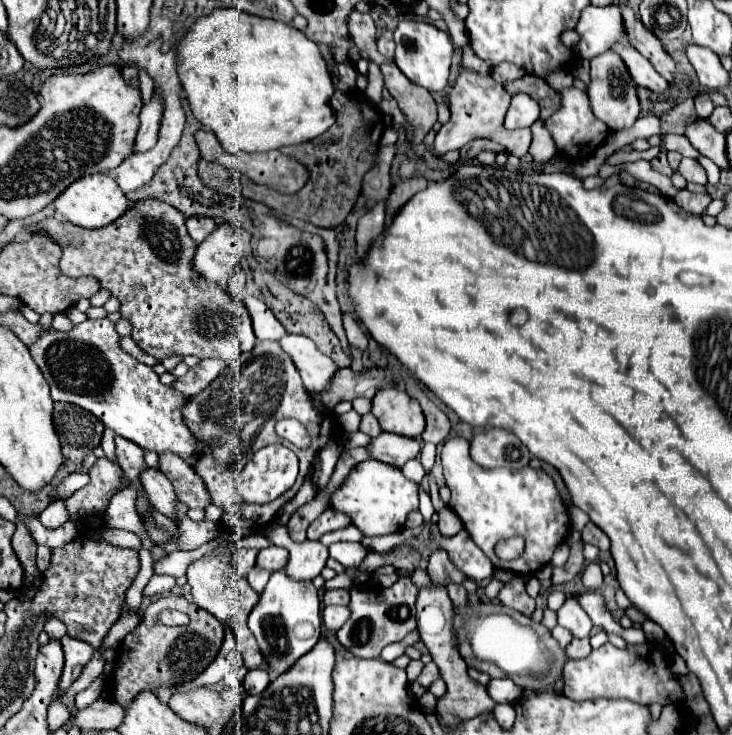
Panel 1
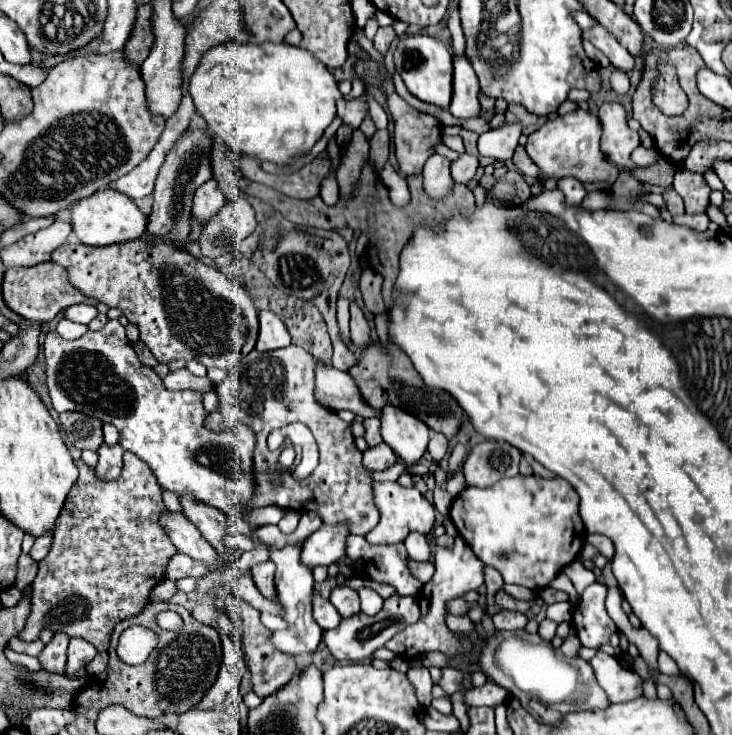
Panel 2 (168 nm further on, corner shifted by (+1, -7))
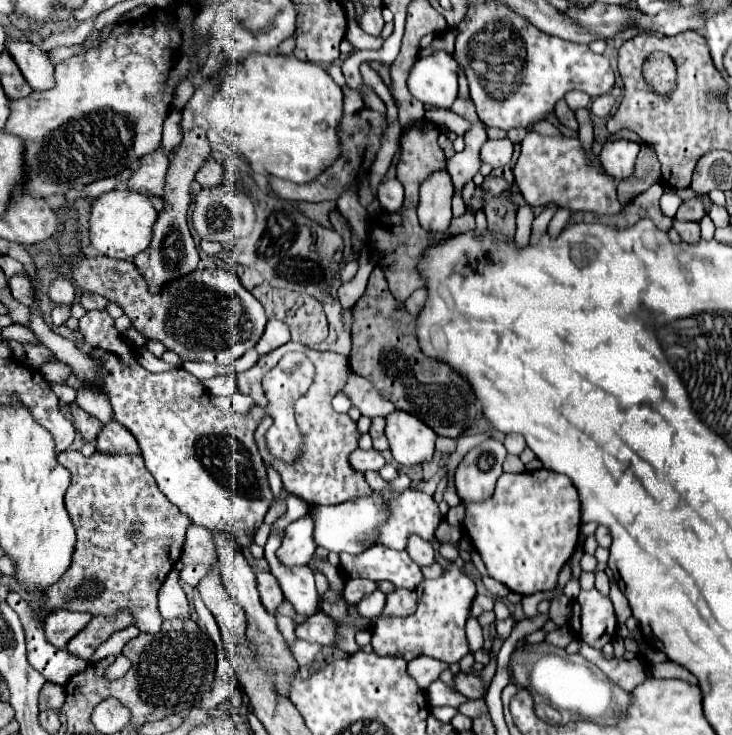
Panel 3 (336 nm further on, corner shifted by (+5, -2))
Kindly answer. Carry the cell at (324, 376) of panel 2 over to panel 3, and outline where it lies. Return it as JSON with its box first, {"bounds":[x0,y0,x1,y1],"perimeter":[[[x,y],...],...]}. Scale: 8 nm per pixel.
{"bounds":[343,373,395,417],"perimeter":[[[349,373],[343,393],[351,399],[353,407],[357,407],[365,417],[387,417],[395,409],[391,401],[383,401],[383,397],[373,389],[367,379],[355,373]]]}

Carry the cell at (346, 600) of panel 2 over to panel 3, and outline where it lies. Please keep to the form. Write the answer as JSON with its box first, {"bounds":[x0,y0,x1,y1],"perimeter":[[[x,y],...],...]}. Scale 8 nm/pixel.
{"bounds":[343,579,377,605],"perimeter":[[[347,579],[345,581],[345,589],[343,589],[343,597],[347,605],[353,605],[357,601],[361,601],[365,595],[373,593],[377,589],[375,581],[369,579]]]}

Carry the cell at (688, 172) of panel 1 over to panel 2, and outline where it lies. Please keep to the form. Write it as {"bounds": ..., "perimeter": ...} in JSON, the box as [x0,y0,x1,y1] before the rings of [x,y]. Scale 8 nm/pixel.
{"bounds":[673,170,711,214],"perimeter":[[[677,170],[673,188],[683,198],[687,214],[699,214],[699,212],[707,210],[711,188],[707,186],[707,182],[701,174],[695,174],[689,170]]]}

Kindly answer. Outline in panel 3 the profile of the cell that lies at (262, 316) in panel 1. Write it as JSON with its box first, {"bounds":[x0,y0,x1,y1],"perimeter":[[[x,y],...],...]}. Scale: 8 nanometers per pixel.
{"bounds":[255,319,289,355],"perimeter":[[[269,319],[259,343],[255,345],[255,349],[259,355],[265,355],[265,353],[285,345],[287,341],[289,341],[289,327],[279,319]]]}

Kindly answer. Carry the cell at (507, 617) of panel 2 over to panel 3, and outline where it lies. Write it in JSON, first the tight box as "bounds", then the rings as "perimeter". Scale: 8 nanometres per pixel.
{"bounds":[495,617,517,639],"perimeter":[[[507,617],[507,619],[501,619],[501,621],[497,619],[497,621],[495,621],[497,635],[501,635],[503,639],[507,639],[507,637],[509,637],[509,633],[511,633],[511,629],[515,627],[515,623],[517,623],[517,621],[515,621],[513,617]]]}

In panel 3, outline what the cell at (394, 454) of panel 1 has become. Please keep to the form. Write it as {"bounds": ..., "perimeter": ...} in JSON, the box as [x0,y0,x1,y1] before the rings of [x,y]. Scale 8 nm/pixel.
{"bounds":[349,449,385,473],"perimeter":[[[357,449],[349,455],[349,463],[361,471],[361,473],[367,473],[367,471],[379,471],[383,465],[385,465],[385,457],[375,451],[375,449],[369,449],[369,451],[363,451],[363,449]]]}

